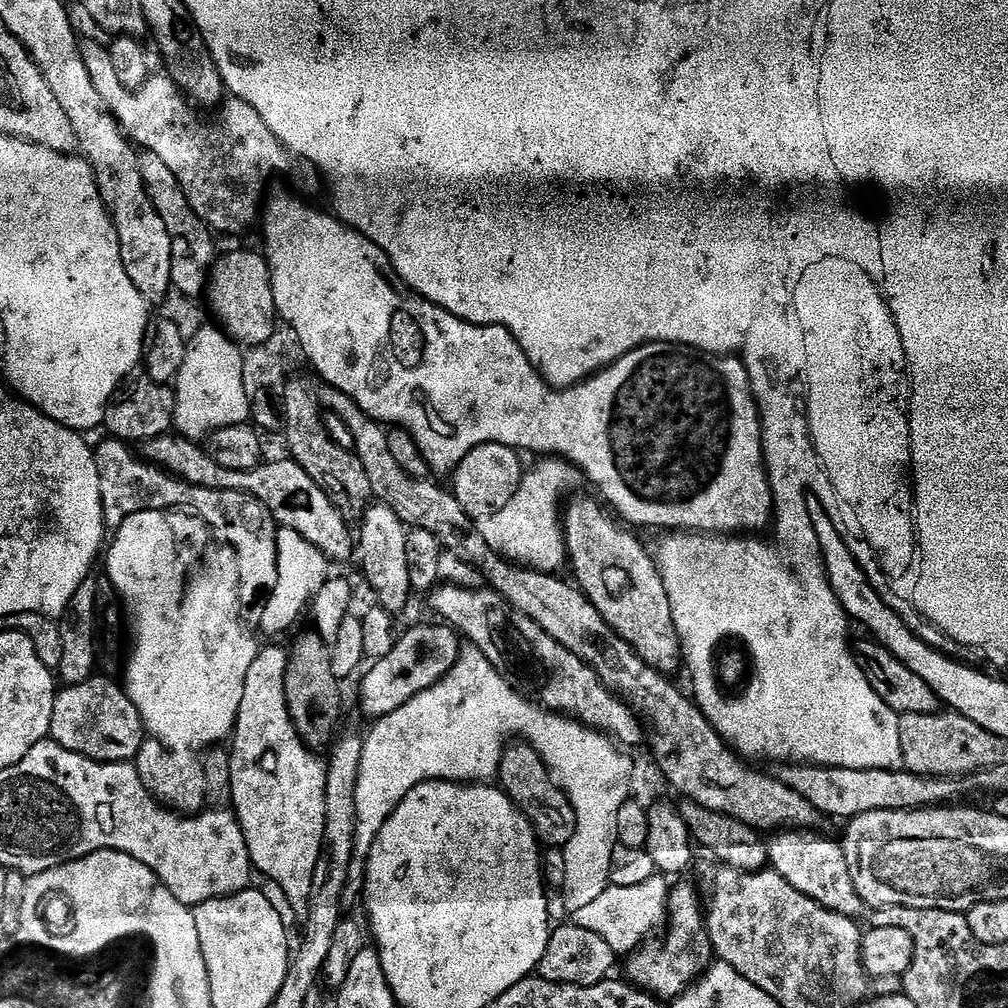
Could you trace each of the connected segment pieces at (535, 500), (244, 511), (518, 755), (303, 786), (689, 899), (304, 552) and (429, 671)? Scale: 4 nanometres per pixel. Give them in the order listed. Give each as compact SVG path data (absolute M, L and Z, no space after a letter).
M544 458L539 462L541 464L536 464L529 472L527 469L523 473L514 498L510 498L510 502L506 502L506 506L502 506L500 513L483 521L482 535L485 542L496 551L497 557L515 562L525 568L534 568L538 572L556 574L561 571L559 568L565 567L566 564L564 530L561 517L558 515L558 509L561 507L560 499L575 486L576 476L578 480L578 472L571 464L559 458Z
M104 438L99 445L95 445L96 465L98 466L98 486L102 490L102 514L104 515L104 527L109 533L115 534L122 522L126 522L126 518L130 518L134 514L143 511L164 511L169 510L192 510L195 504L200 504L199 515L206 521L211 533L218 530L230 530L231 527L245 527L246 529L257 529L263 524L265 509L260 501L246 492L238 491L216 491L206 488L199 488L193 484L186 483L176 476L171 476L169 472L159 468L157 464L150 464L147 460L136 456L131 452L129 445L125 441L115 438Z
M512 742L504 749L500 758L498 784L502 791L513 800L518 810L532 824L536 839L549 849L563 849L576 833L576 811L568 800L568 795L553 780L552 773L542 762L542 758L529 744Z
M261 647L246 674L241 706L238 708L235 728L230 735L230 780L232 786L231 811L240 823L246 838L252 867L257 873L269 876L284 891L288 904L300 915L308 915L308 899L314 886L314 866L322 850L326 830L326 778L328 766L315 756L313 749L294 730L284 697L285 649Z
M680 884L677 888L675 885L668 894L668 914L670 927L667 929L669 932L664 940L664 948L644 946L627 957L627 979L640 991L664 1002L671 1002L687 992L714 960L706 916L702 911L702 900L697 889L695 892L688 884Z
M289 528L277 531L277 568L274 575L274 590L261 614L260 628L268 636L278 636L288 631L298 620L306 602L317 597L328 582L326 578L330 562L313 544L306 542Z
M443 622L436 624L424 624L421 628L412 628L405 636L403 633L390 650L390 654L386 654L386 658L375 661L369 667L372 669L365 674L364 685L360 688L360 704L364 707L366 715L372 716L371 718L379 718L394 714L394 710L398 710L406 702L410 702L410 698L430 690L430 686L439 682L454 666L462 647L461 637L449 625Z

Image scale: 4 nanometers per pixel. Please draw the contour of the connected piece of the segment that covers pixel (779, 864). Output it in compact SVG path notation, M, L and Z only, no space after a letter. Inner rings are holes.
M816 830L777 831L775 835L767 841L768 863L771 871L779 874L786 882L790 882L790 886L794 886L794 890L806 894L806 898L818 902L822 907L829 908L832 912L837 912L843 916L859 917L859 912L862 911L861 913L863 913L865 911L866 904L865 901L861 900L860 896L857 895L854 886L850 882L846 858L844 857L844 849L837 841L835 844L834 841L827 840L824 836L819 836L820 834L821 833Z

